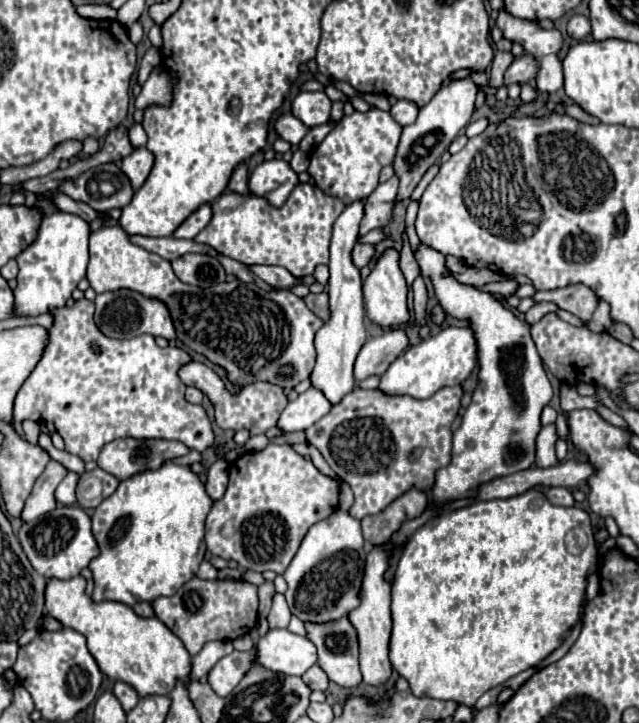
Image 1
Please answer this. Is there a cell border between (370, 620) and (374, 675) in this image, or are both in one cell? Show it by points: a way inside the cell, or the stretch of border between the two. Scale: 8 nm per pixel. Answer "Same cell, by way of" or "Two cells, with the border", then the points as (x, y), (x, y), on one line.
Same cell, by way of (370, 647)

